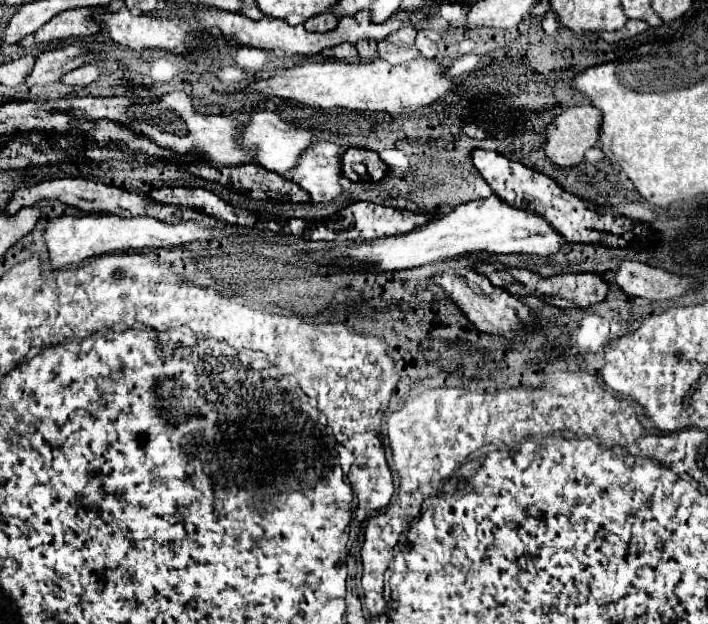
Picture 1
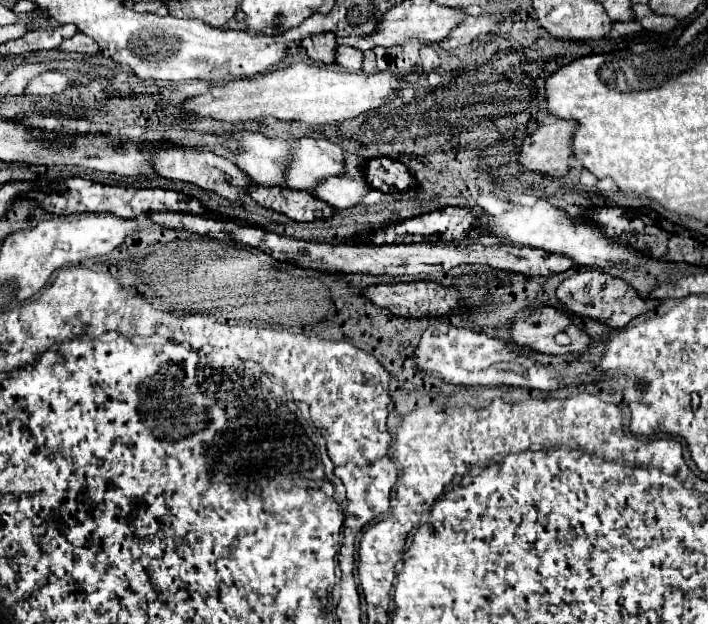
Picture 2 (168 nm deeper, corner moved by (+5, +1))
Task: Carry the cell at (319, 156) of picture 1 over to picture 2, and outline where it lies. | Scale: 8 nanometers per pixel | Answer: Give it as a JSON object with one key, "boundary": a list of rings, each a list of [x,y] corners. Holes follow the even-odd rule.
{"boundary":[[[347,154],[347,174],[343,178],[327,178],[315,188],[315,196],[329,202],[333,208],[353,208],[363,204],[371,186],[365,182],[365,160]]]}

